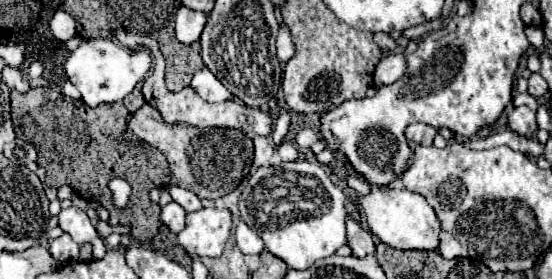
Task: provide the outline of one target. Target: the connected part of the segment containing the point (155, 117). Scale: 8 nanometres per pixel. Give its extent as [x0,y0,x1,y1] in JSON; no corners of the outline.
[128,104,254,200]

